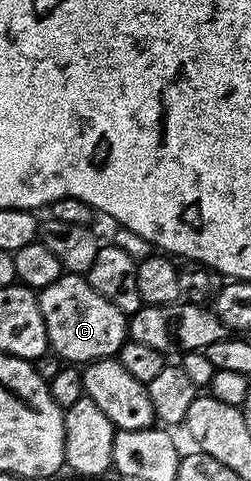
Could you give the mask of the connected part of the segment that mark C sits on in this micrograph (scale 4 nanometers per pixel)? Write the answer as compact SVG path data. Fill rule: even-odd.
M65 273L51 287L37 294L43 311L43 323L47 327L47 339L52 352L65 363L88 363L116 358L121 345L127 340L126 314L107 303L84 276Z

